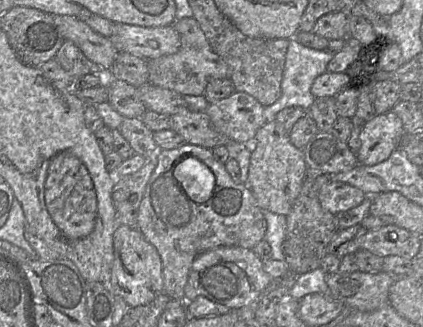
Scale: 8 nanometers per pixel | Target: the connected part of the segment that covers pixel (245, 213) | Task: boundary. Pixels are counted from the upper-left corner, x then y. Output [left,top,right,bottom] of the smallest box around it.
[137,143,267,301]

